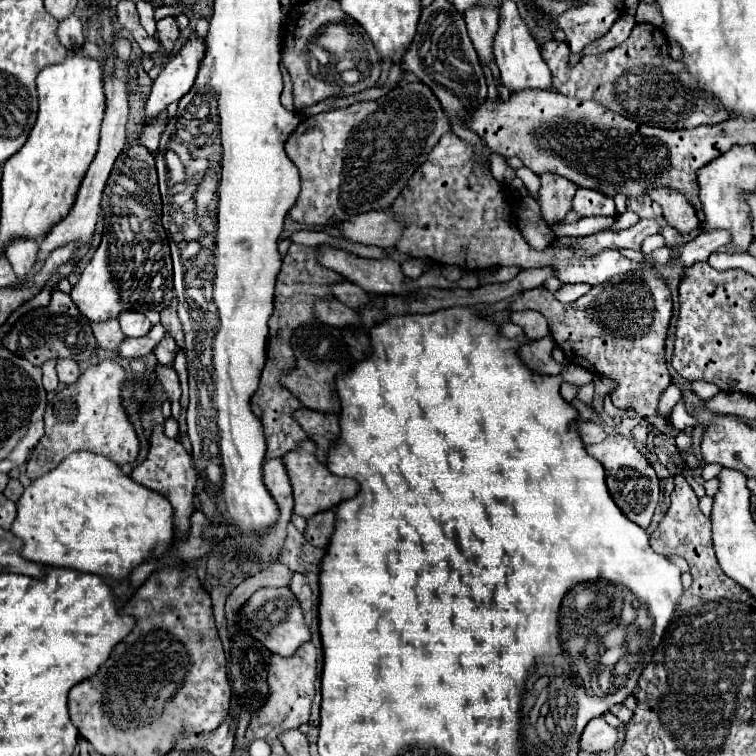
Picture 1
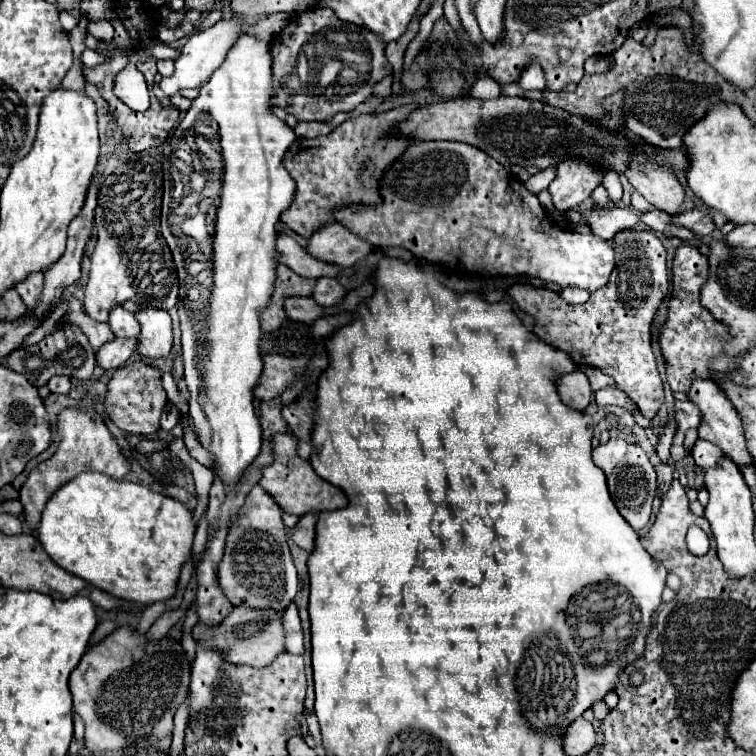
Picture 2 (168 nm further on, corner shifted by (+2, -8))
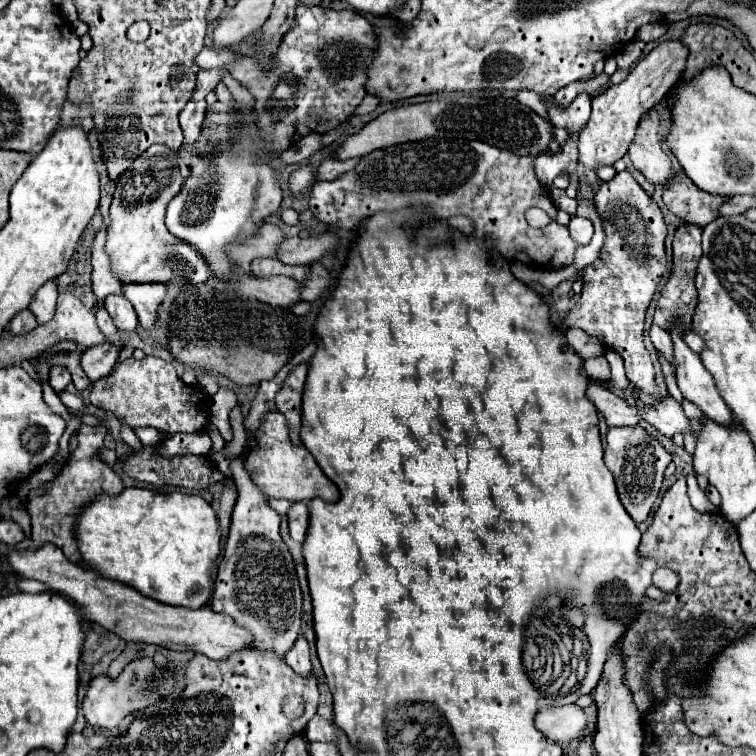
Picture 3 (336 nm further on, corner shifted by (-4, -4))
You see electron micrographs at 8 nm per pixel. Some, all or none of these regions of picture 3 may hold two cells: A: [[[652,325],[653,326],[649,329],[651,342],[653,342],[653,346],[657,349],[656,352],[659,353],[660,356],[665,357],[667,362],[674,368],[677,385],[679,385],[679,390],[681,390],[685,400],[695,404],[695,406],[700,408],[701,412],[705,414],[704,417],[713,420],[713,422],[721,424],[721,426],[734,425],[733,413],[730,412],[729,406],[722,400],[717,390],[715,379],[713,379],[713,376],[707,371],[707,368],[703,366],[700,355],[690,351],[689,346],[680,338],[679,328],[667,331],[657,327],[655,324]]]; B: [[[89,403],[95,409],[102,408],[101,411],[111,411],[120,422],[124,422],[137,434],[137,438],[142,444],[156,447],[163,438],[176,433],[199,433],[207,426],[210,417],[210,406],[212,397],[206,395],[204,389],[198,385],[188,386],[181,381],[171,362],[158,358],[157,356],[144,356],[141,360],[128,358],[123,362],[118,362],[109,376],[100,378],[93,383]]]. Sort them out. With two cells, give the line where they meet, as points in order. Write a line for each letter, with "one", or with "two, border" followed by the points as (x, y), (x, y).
A: two, border (668, 331), (672, 338), (676, 369)
B: two, border (135, 430), (140, 426), (152, 426), (156, 427), (163, 434), (163, 437)

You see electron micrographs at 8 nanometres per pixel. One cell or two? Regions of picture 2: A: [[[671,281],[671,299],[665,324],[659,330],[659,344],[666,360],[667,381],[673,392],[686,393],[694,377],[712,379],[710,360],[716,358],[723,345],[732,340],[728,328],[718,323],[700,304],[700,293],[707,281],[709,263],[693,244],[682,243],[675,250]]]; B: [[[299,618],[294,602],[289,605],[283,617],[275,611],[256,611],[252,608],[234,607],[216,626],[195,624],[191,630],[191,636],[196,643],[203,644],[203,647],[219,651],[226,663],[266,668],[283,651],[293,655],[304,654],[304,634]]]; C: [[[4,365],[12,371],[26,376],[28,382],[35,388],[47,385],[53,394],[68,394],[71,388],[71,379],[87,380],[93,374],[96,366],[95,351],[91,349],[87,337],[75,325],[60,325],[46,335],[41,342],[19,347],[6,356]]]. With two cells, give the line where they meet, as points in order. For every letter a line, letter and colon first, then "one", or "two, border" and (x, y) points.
A: one
B: two, border (282, 617), (283, 634), (284, 650)
C: two, border (70, 379), (66, 375), (54, 375), (46, 382), (47, 384)

